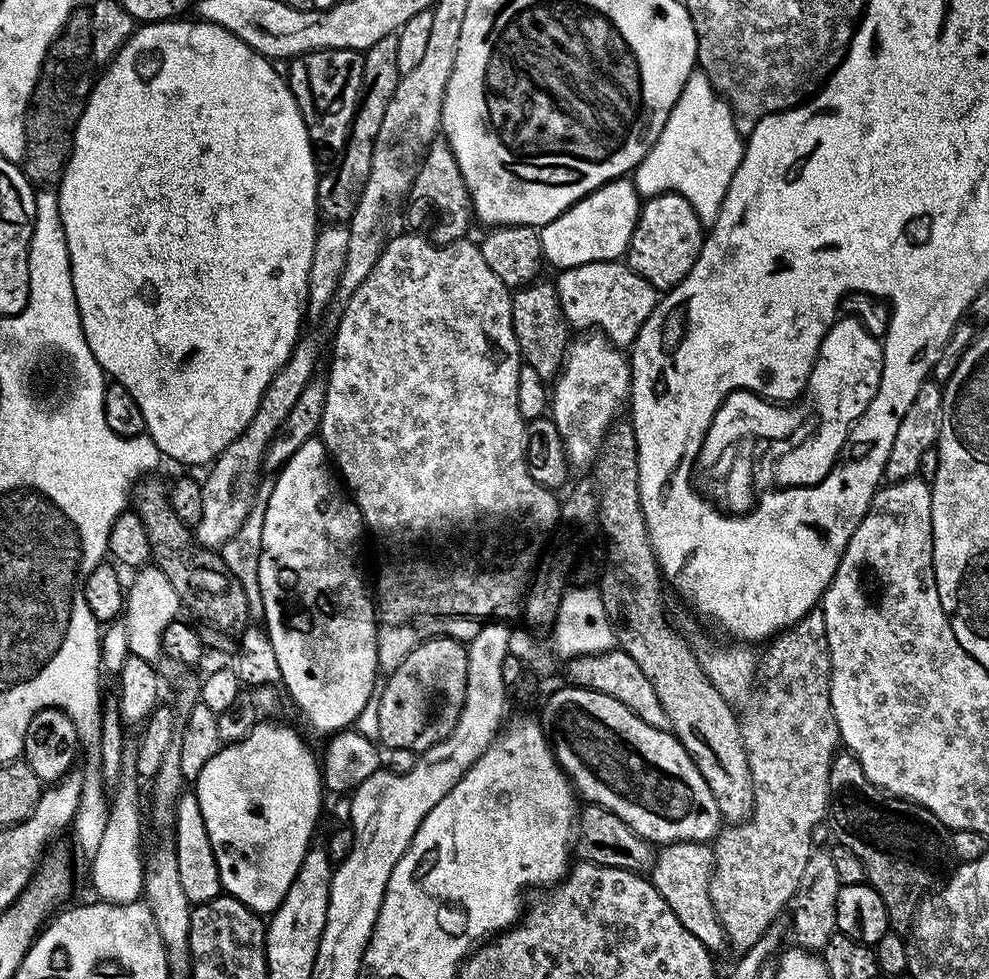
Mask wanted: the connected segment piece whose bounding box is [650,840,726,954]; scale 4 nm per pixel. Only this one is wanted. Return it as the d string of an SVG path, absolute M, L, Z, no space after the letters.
M679 840L677 844L663 845L655 853L650 869L650 879L658 890L658 894L662 894L666 906L670 906L670 910L674 910L674 918L678 918L678 922L682 922L682 926L686 926L686 930L690 930L690 934L694 934L694 938L698 938L698 942L702 942L702 946L706 946L709 952L716 954L719 953L720 947L725 947L726 937L718 922L714 902L710 902L710 882L714 866L715 854L711 843L699 840Z

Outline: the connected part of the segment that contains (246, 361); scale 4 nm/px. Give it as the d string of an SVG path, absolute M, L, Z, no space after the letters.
M173 18L160 20L156 24L140 24L132 37L118 50L118 54L103 69L104 72L92 85L92 92L84 103L84 112L80 121L76 123L76 133L72 135L72 154L64 166L64 176L58 185L60 198L60 213L62 214L62 226L66 230L66 246L70 250L70 266L72 267L72 285L74 286L74 298L80 311L80 321L86 342L94 354L94 358L100 364L100 369L105 372L115 383L126 386L130 390L130 398L138 402L138 410L142 410L142 418L146 434L158 446L158 450L168 459L177 460L180 464L204 464L211 465L216 457L234 442L250 426L250 418L254 418L254 410L258 410L258 402L262 402L262 394L266 394L266 386L270 386L270 378L282 370L286 358L294 350L297 340L301 339L300 323L306 317L306 305L308 303L308 279L310 278L310 258L314 258L314 242L318 231L318 213L316 211L316 160L312 139L308 137L306 122L302 122L302 114L298 110L298 102L294 98L287 79L275 72L273 61L266 56L259 56L246 42L242 42L230 30L222 30L222 26L208 24L205 20L191 18Z

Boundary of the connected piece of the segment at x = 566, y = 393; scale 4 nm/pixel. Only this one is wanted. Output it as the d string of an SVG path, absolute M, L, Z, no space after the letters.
M596 330L577 336L580 337L577 340L575 337L569 343L568 352L564 356L564 367L561 368L560 375L556 377L550 388L550 419L554 422L554 426L558 426L558 434L564 443L569 465L573 469L584 468L587 464L589 467L595 461L596 451L602 446L602 438L616 423L621 415L620 407L623 404L625 407L632 390L630 360L619 347Z

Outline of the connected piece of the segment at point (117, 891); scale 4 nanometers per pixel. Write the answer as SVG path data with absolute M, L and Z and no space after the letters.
M125 751L123 766L119 776L119 786L115 788L109 801L108 815L100 836L97 835L96 854L89 861L90 882L103 903L132 904L143 897L144 853L142 854L142 812L140 810L141 781L137 774L135 753Z

